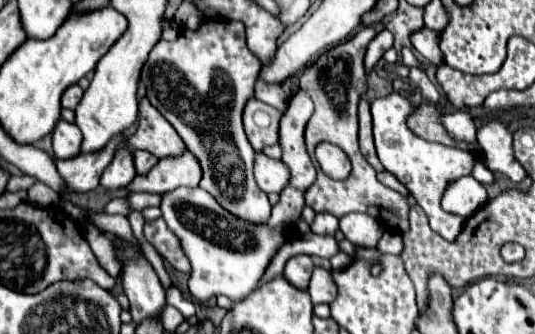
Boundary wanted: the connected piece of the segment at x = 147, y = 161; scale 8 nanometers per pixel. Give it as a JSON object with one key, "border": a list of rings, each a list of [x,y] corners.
{"border":[[[135,150],[135,152],[133,152],[133,164],[135,164],[135,172],[137,172],[139,176],[147,174],[155,162],[157,162],[157,160],[155,160],[151,154],[145,154],[143,150]]]}

